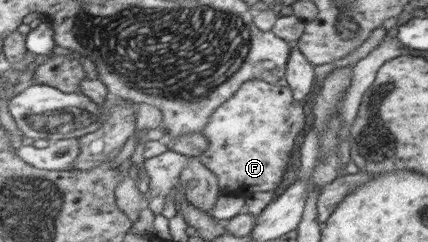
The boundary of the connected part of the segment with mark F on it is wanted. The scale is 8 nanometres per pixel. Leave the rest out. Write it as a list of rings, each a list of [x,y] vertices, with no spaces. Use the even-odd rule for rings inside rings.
[[[258,78],[246,81],[232,97],[210,115],[210,118],[206,117],[201,135],[207,140],[207,149],[198,158],[217,175],[222,195],[250,198],[258,191],[275,190],[288,169],[288,159],[292,155],[296,137],[300,135],[302,129],[306,129],[307,114],[304,101],[295,101],[288,87],[260,81]]]

